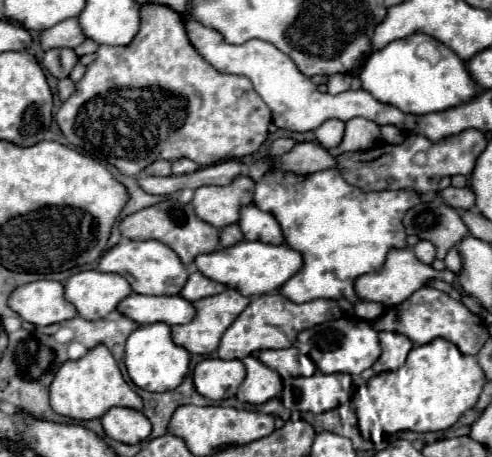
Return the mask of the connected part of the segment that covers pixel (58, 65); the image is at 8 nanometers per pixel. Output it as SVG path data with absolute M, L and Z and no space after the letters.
M57 48L57 50L47 50L43 58L43 66L55 76L55 78L67 78L73 66L79 62L77 54L73 48Z

